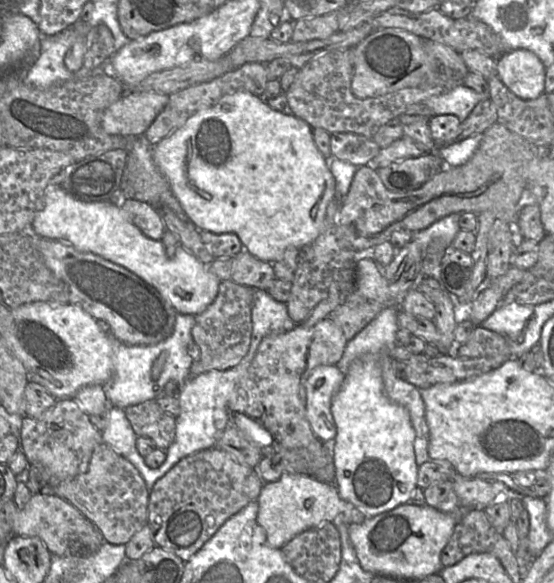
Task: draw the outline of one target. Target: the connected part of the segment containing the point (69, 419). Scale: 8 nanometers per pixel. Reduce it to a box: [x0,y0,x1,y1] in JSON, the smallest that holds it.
[20,399,102,479]

